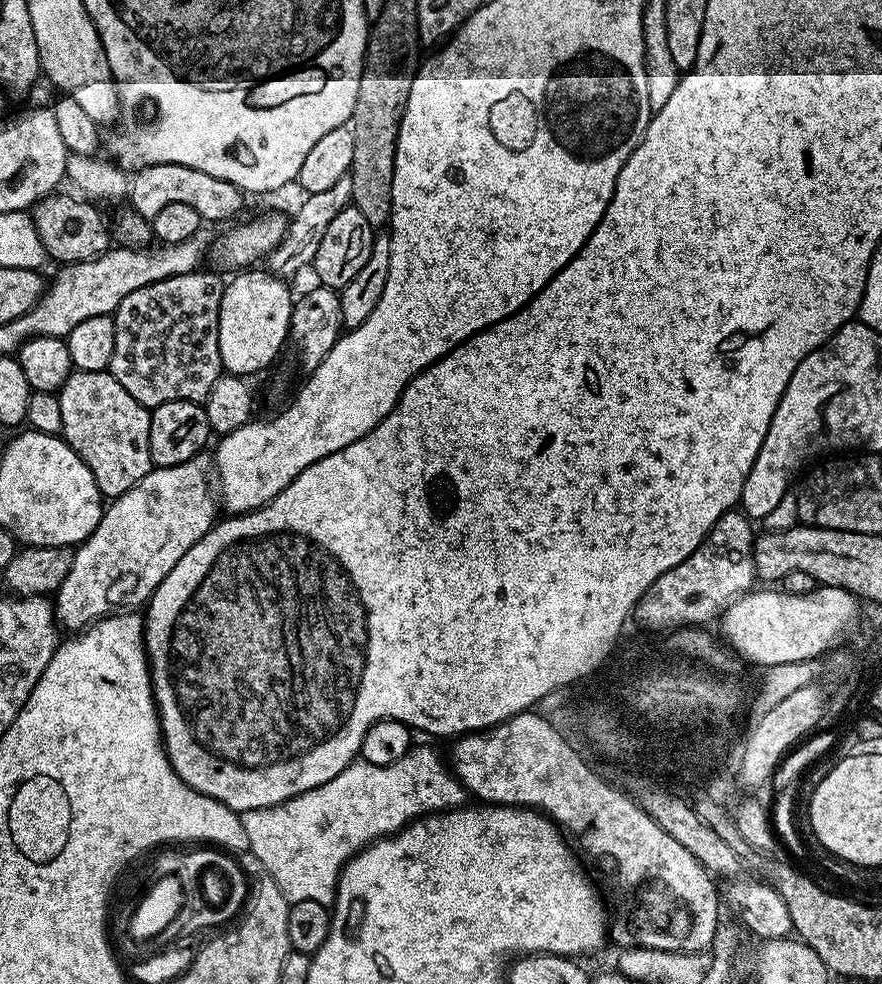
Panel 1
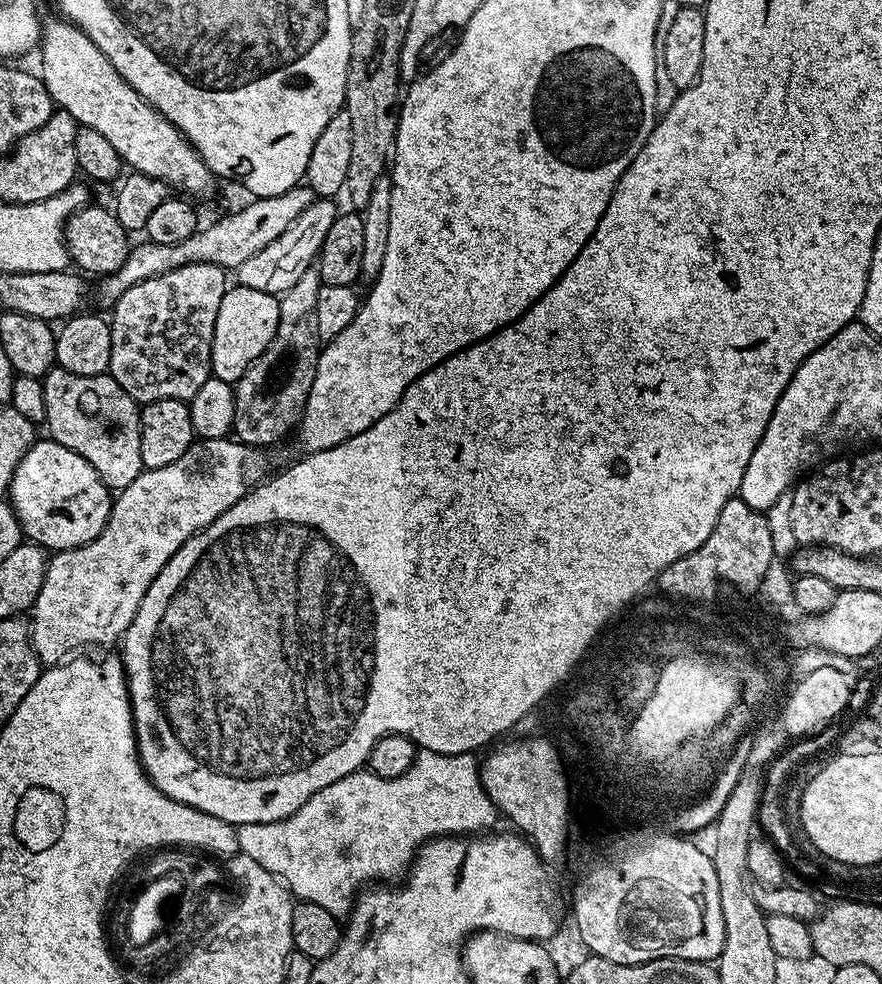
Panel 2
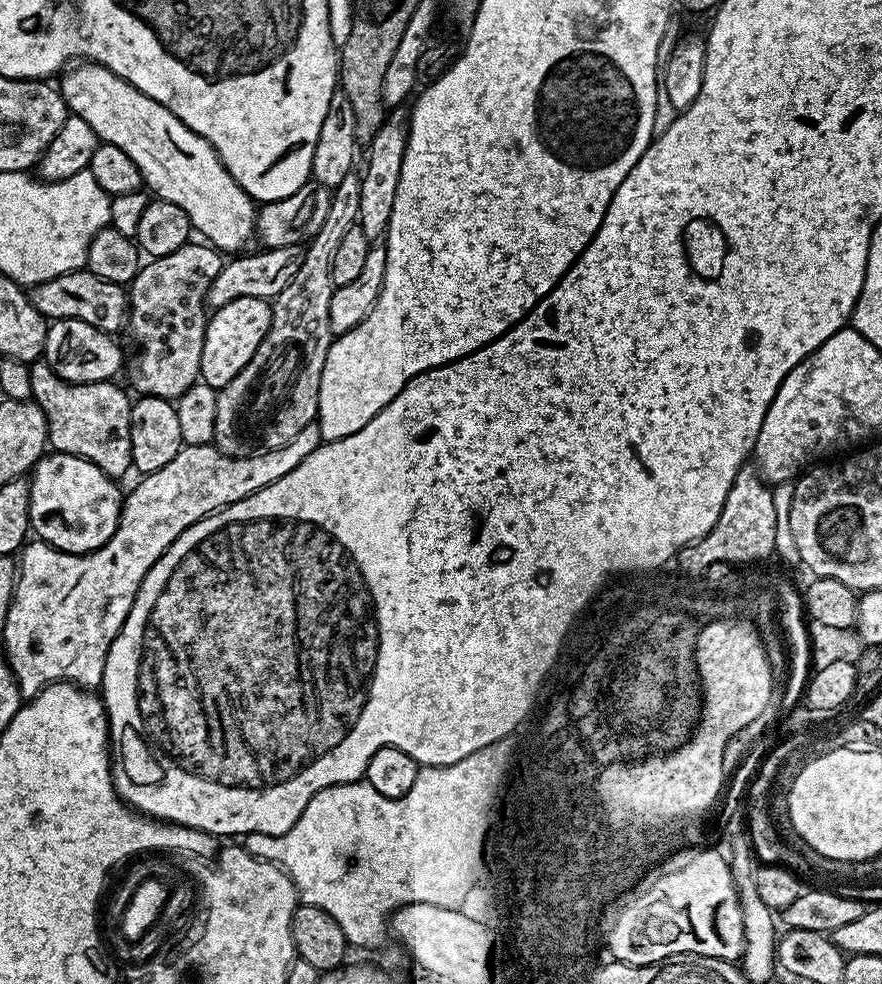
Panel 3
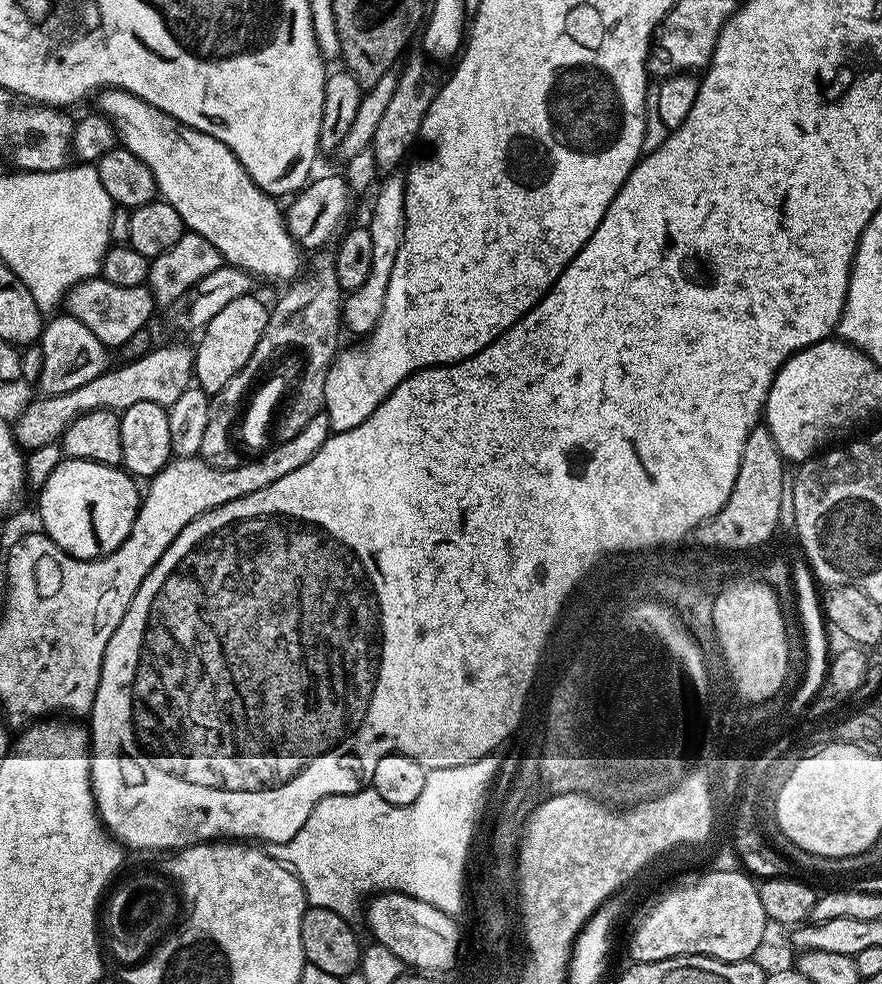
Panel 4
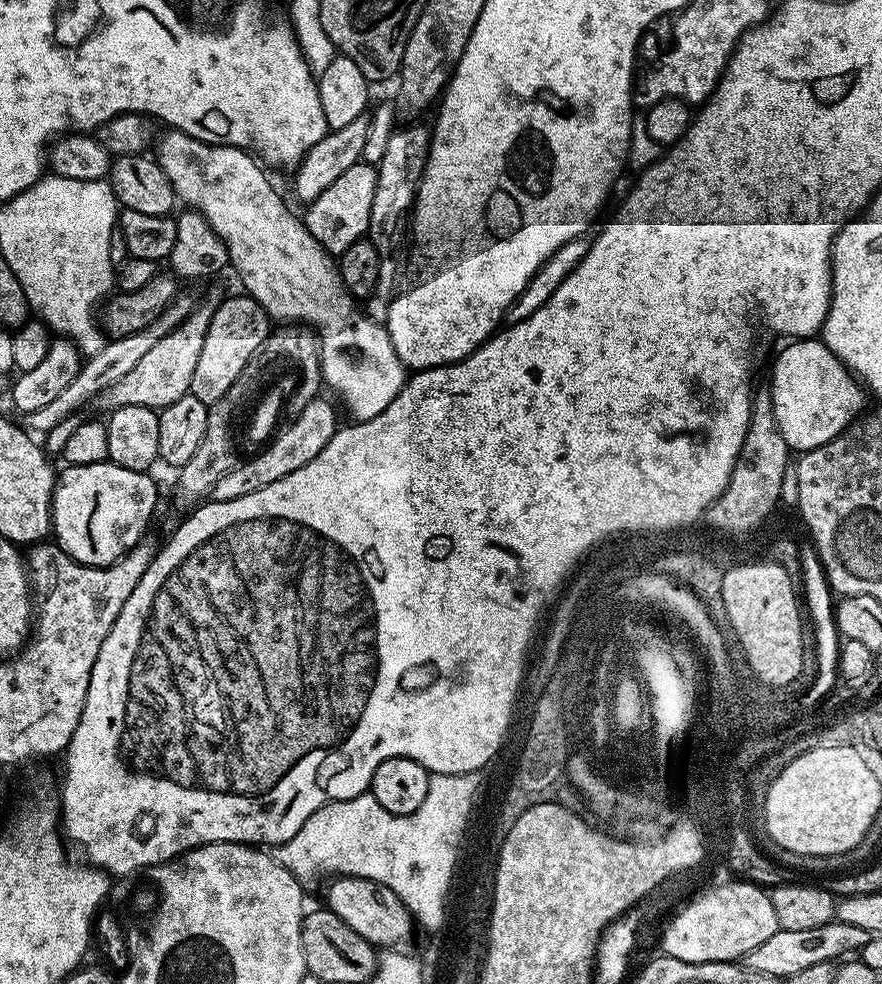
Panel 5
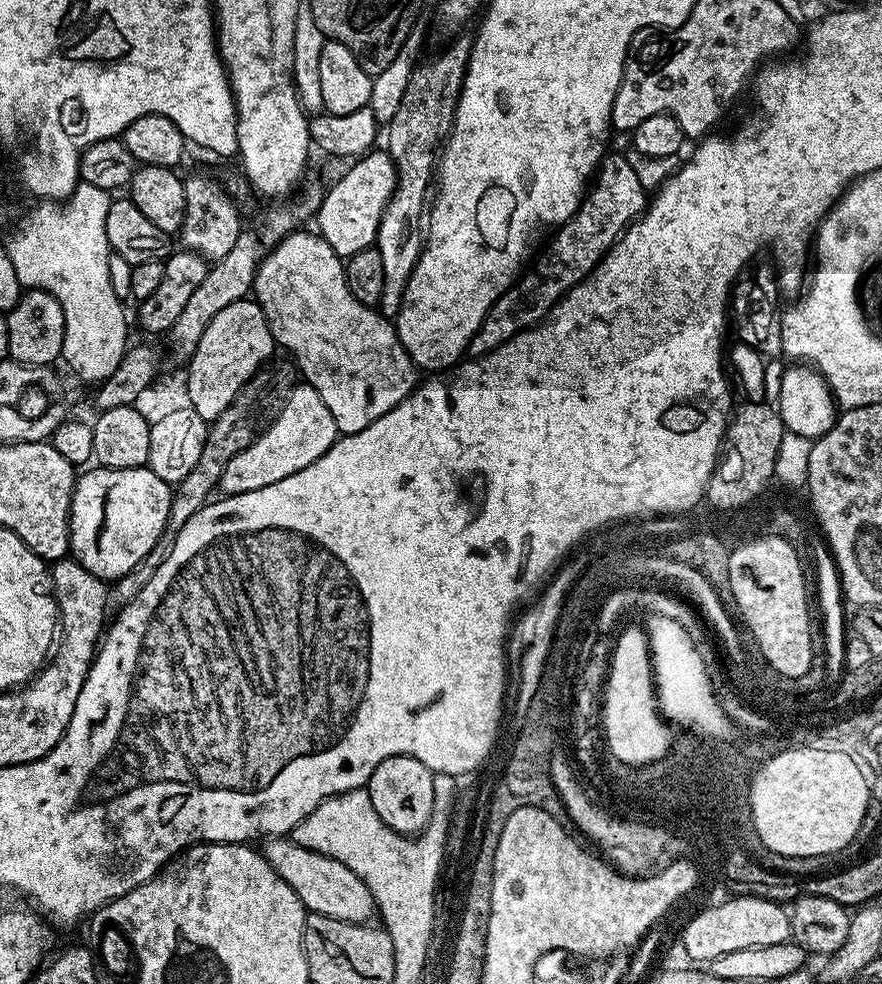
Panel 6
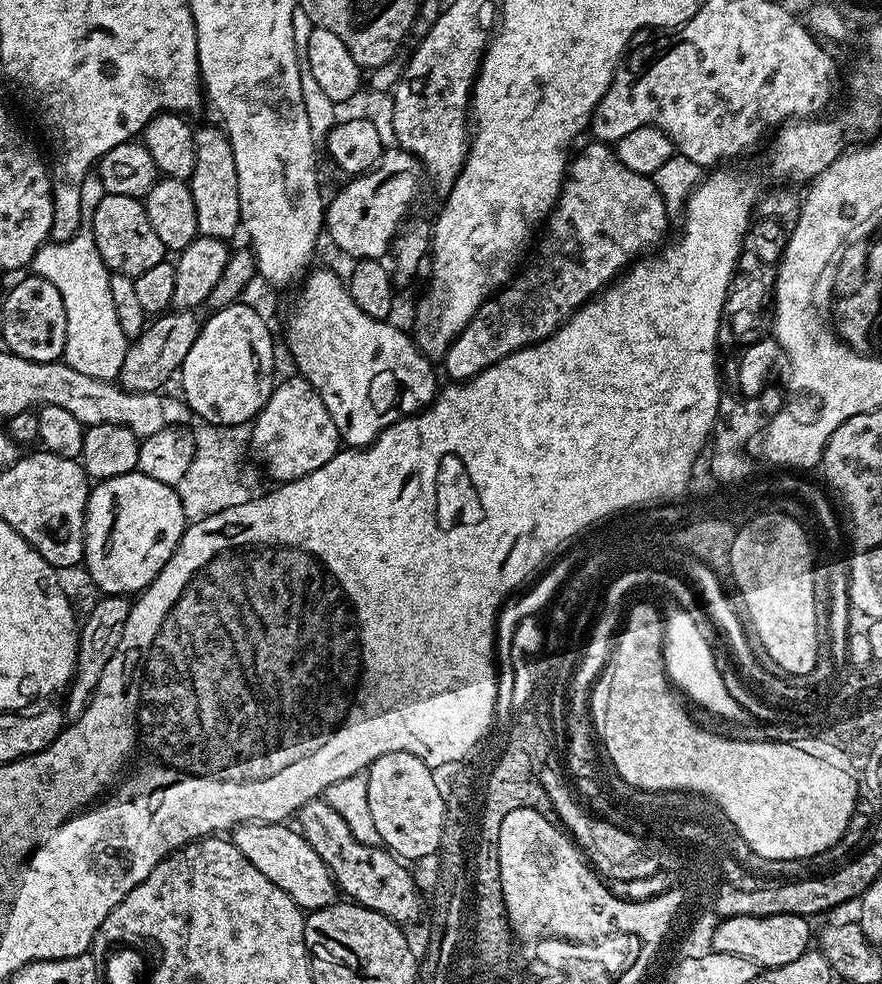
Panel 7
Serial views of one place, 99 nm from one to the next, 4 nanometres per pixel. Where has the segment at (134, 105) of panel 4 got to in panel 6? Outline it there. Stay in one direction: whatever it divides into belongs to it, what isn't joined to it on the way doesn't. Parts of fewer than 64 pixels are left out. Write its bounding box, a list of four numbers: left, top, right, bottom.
[254,231,418,436]

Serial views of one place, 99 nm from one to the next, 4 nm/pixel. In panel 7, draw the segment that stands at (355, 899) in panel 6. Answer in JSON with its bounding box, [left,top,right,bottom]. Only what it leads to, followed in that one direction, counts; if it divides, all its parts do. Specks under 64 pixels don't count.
[230,820,338,910]

